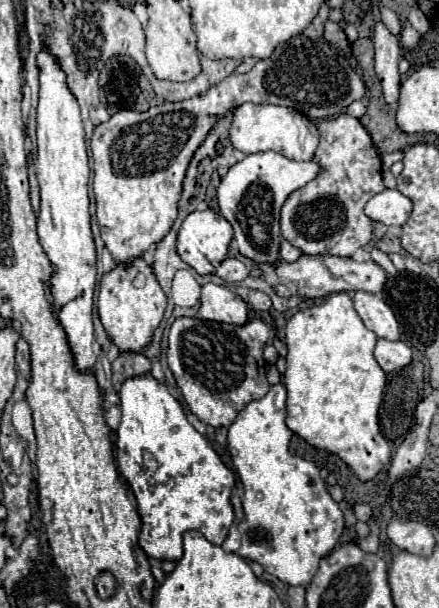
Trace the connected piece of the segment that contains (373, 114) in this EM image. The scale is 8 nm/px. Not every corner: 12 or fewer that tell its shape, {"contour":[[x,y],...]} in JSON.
{"contour":[[364,75],[368,111],[360,119],[384,153],[414,145],[384,101],[374,75]]}

